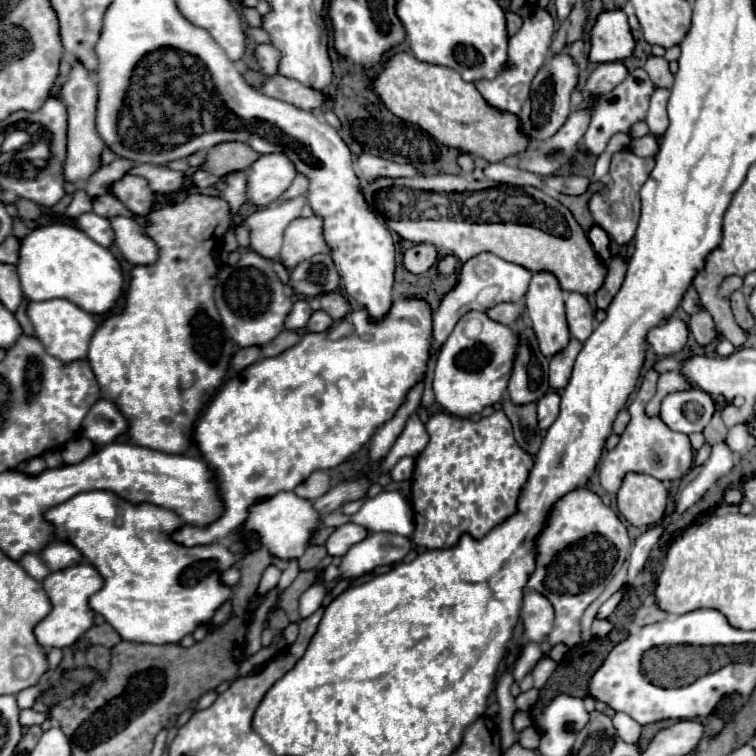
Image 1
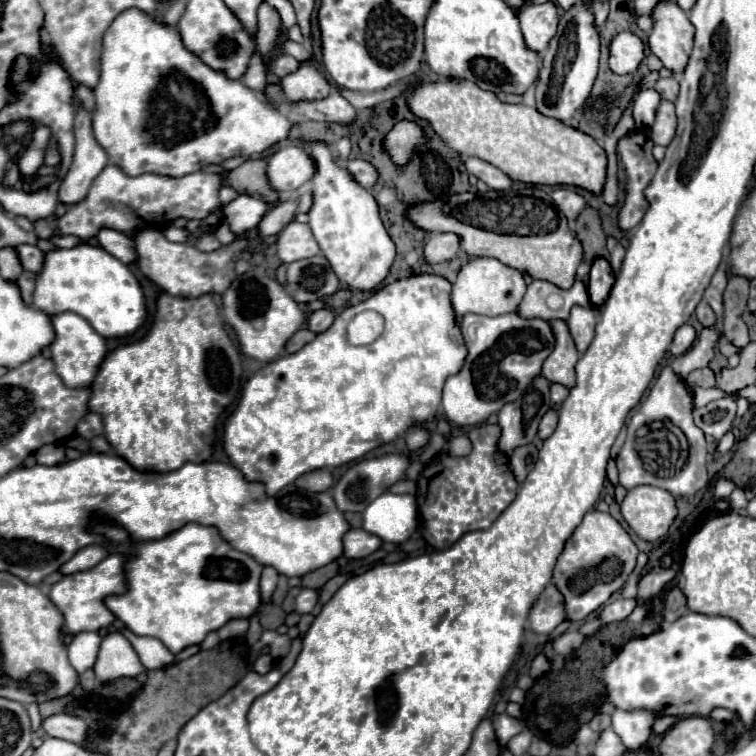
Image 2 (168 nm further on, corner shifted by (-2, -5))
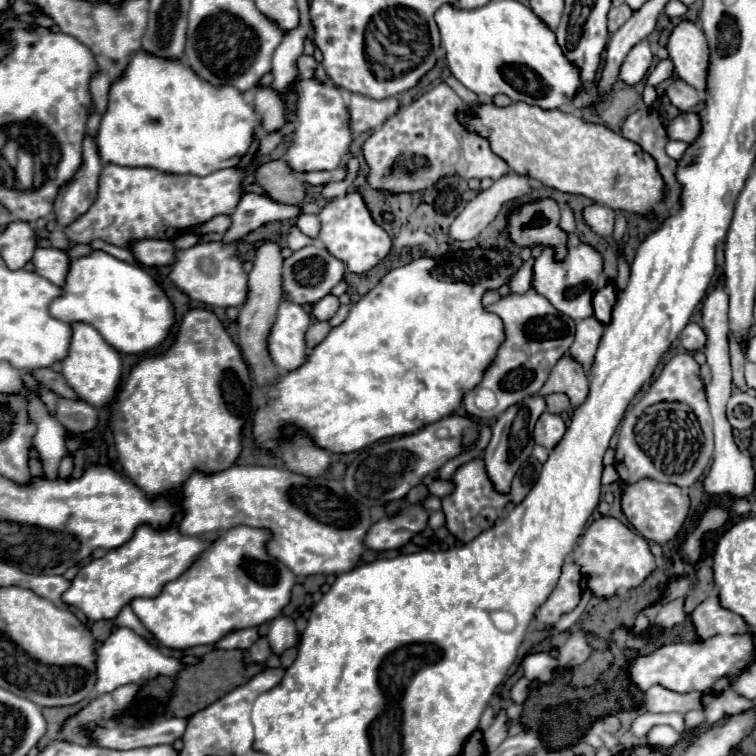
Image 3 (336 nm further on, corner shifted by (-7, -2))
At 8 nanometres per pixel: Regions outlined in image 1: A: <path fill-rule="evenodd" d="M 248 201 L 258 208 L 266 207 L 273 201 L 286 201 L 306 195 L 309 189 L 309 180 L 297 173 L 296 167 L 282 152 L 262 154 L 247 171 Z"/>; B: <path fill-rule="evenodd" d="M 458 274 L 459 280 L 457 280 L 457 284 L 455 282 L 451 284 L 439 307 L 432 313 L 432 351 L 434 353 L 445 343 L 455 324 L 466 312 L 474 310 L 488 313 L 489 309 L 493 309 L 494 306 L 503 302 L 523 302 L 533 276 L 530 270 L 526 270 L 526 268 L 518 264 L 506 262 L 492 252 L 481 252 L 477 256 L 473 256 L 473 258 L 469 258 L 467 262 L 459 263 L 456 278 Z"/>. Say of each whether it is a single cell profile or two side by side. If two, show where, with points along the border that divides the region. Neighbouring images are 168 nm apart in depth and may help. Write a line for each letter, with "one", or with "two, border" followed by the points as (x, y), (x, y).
A: two, border (298, 173), (287, 187), (278, 200)
B: one

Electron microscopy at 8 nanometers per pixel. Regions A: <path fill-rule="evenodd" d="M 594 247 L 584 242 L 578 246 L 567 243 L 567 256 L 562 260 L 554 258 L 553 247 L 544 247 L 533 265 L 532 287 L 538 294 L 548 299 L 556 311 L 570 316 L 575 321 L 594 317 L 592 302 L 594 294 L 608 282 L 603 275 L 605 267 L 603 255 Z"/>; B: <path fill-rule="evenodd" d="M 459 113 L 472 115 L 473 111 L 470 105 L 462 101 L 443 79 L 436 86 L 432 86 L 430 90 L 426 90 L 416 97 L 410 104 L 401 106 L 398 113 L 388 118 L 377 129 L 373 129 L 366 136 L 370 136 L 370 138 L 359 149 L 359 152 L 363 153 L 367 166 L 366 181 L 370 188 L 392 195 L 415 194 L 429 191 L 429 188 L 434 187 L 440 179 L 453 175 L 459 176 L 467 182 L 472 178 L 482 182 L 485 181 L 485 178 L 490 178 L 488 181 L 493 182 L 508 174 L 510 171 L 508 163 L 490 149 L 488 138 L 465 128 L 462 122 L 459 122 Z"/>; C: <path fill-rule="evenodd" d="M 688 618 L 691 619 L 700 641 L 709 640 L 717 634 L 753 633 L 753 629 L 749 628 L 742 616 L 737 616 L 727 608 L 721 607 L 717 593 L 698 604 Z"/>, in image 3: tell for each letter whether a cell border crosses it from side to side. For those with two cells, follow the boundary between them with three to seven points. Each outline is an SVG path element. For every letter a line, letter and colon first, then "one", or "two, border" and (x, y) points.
A: one
B: one
C: one

